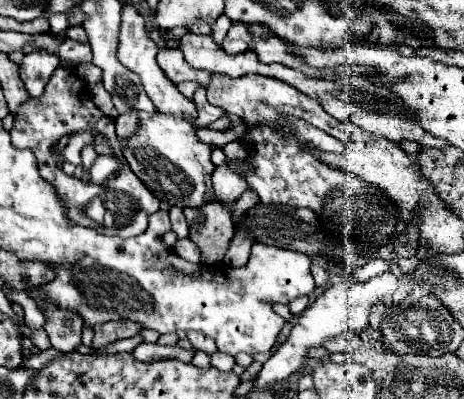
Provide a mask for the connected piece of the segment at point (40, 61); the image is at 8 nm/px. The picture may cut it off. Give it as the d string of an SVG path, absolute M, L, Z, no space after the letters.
M31 52L29 56L23 58L23 64L19 66L19 76L33 98L41 96L45 84L49 82L57 66L59 66L59 58L47 52Z

